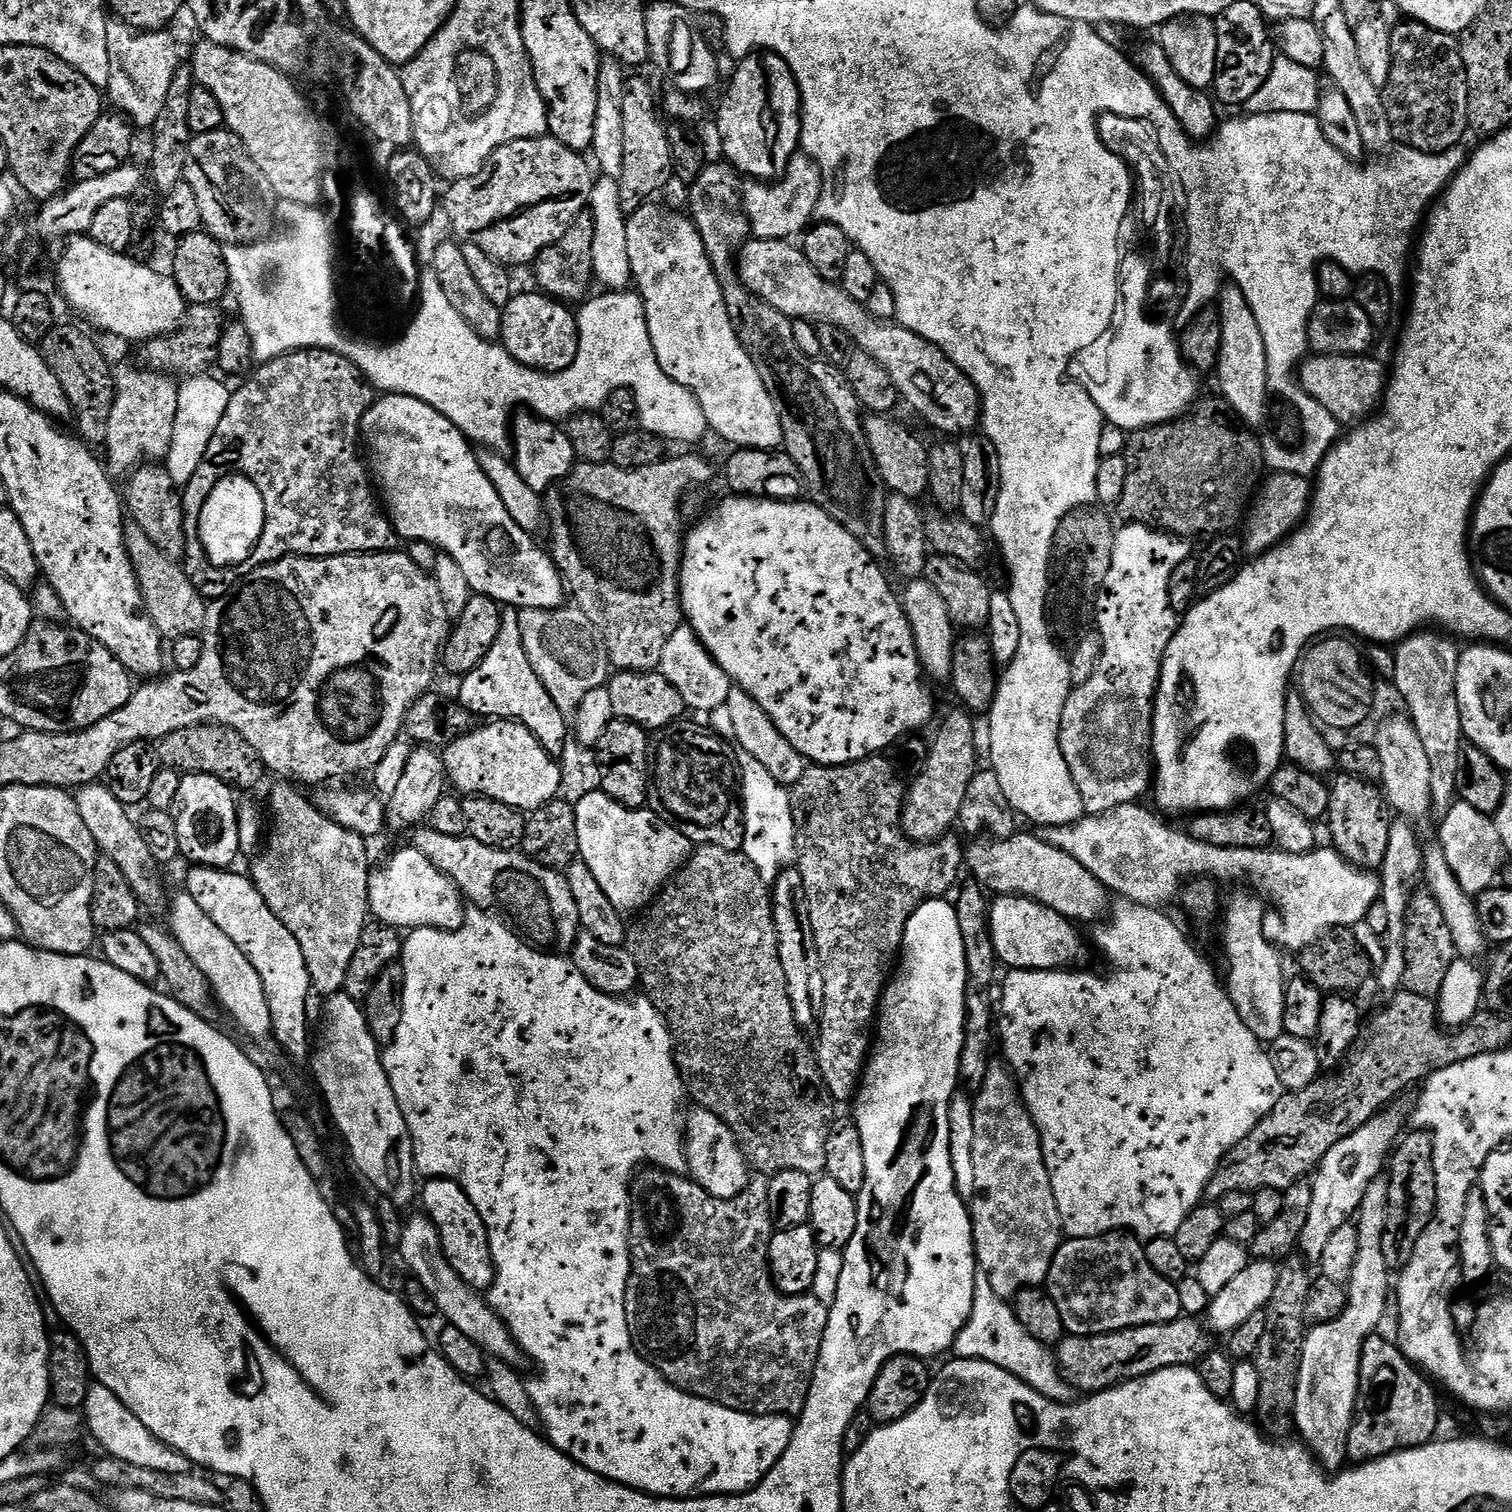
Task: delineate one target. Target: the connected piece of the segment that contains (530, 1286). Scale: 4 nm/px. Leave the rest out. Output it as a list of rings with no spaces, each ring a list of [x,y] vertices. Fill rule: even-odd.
[[[469,911],[460,928],[416,930],[411,936],[412,940],[405,939],[402,944],[405,979],[402,1022],[398,1022],[394,1038],[383,1049],[384,1069],[390,1078],[394,1098],[406,1118],[408,1134],[412,1138],[415,1171],[424,1178],[458,1182],[470,1202],[474,1202],[478,1214],[482,1214],[482,1222],[488,1231],[490,1254],[496,1264],[496,1277],[486,1293],[486,1299],[504,1319],[504,1324],[516,1340],[517,1349],[523,1355],[525,1352],[540,1367],[541,1376],[527,1381],[528,1397],[536,1407],[547,1439],[575,1464],[586,1466],[586,1470],[594,1470],[594,1474],[602,1478],[633,1488],[635,1492],[645,1492],[648,1496],[699,1498],[703,1495],[739,1494],[755,1488],[775,1466],[778,1458],[782,1458],[786,1446],[790,1446],[793,1421],[786,1416],[751,1416],[748,1412],[739,1412],[676,1388],[656,1367],[640,1357],[632,1344],[626,1322],[626,1290],[632,1269],[632,1255],[628,1249],[632,1181],[638,1169],[647,1164],[677,1174],[688,1167],[686,1120],[682,1115],[686,1089],[676,1065],[672,1031],[664,1016],[643,994],[637,995],[637,1000],[631,1004],[631,999],[600,992],[582,978],[571,959],[537,950],[507,924],[500,923],[487,912]]]

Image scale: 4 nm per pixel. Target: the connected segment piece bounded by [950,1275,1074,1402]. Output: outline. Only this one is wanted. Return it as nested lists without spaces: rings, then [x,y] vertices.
[[[984,1276],[976,1277],[974,1304],[970,1310],[970,1318],[962,1326],[958,1338],[952,1343],[950,1352],[957,1360],[990,1362],[1014,1374],[1014,1378],[1026,1382],[1026,1386],[1038,1390],[1038,1394],[1051,1400],[1068,1402],[1073,1399],[1074,1389],[1060,1375],[1053,1349],[1049,1345],[1030,1338],[1030,1334],[1022,1330],[1013,1305],[1009,1301],[998,1298],[998,1294],[990,1290],[990,1282],[986,1282]]]

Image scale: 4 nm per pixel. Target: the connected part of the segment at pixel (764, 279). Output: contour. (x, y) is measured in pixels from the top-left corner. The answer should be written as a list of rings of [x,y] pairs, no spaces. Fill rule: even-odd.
[[[749,239],[738,257],[740,280],[755,296],[772,304],[774,310],[791,321],[811,320],[840,327],[859,351],[870,354],[870,358],[890,374],[899,399],[903,403],[905,400],[930,427],[949,432],[952,438],[960,438],[956,436],[963,432],[975,433],[982,413],[974,382],[926,338],[900,327],[899,323],[875,320],[867,307],[854,302],[839,283],[822,278],[822,274],[806,262],[803,247],[794,245],[786,240]]]

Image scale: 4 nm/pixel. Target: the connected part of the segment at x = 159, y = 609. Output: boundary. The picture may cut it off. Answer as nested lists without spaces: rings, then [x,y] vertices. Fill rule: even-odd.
[[[128,522],[124,526],[124,545],[143,596],[145,615],[148,615],[156,631],[167,641],[180,637],[199,635],[204,628],[207,601],[200,595],[184,573],[179,563],[169,559],[146,538],[142,526]]]

